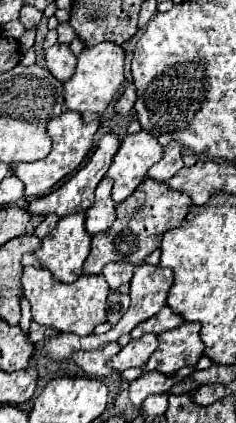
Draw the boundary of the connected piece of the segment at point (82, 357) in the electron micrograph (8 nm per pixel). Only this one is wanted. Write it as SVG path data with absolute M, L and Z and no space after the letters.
M110 342L106 344L102 350L92 350L92 352L84 352L84 350L76 350L72 354L72 360L86 372L92 376L106 376L112 372L112 368L108 368L108 360L118 354L122 350L122 346L118 342Z

